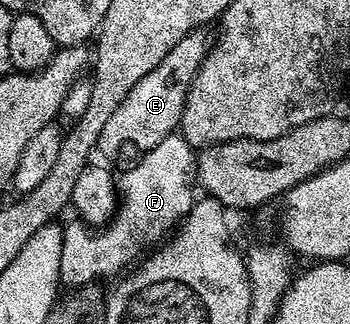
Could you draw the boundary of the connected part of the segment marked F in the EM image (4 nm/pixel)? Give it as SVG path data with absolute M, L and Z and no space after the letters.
M174 135L163 139L163 143L142 157L145 158L138 165L119 177L119 204L108 225L96 231L84 223L64 226L60 280L66 286L84 287L100 282L100 277L116 278L124 274L144 249L152 250L165 237L164 233L180 226L191 211L197 171L194 146L188 145L184 137Z

